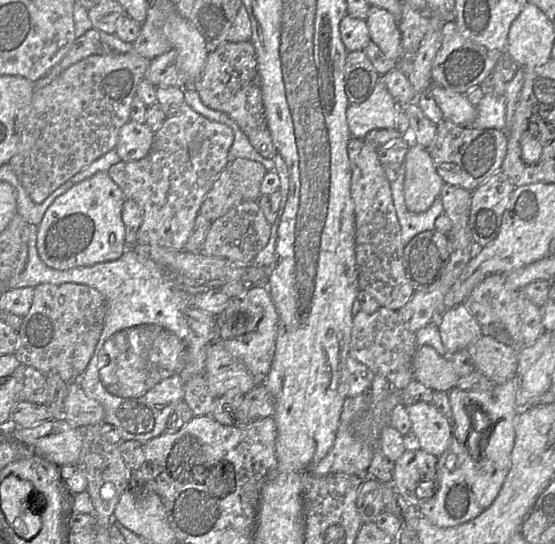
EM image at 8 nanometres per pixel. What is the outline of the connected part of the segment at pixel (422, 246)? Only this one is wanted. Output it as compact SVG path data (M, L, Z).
M437 230L416 235L404 247L403 267L414 292L428 293L438 286L449 256L449 237Z

